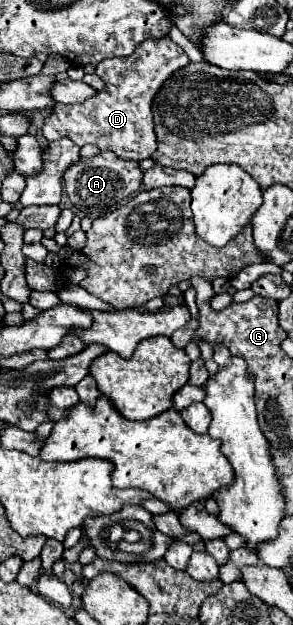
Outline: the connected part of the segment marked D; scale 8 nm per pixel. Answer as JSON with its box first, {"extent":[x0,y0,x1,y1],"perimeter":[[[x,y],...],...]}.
{"extent":[43,37,189,161],"perimeter":[[[169,37],[143,41],[131,57],[101,61],[95,73],[103,79],[105,87],[83,103],[55,105],[53,113],[45,119],[43,137],[47,141],[69,137],[79,147],[91,143],[97,145],[101,151],[113,151],[115,155],[131,161],[143,161],[151,157],[157,147],[151,101],[159,91],[159,85],[163,85],[163,81],[175,69],[181,69],[187,63],[189,57],[185,55],[185,51]]]}

